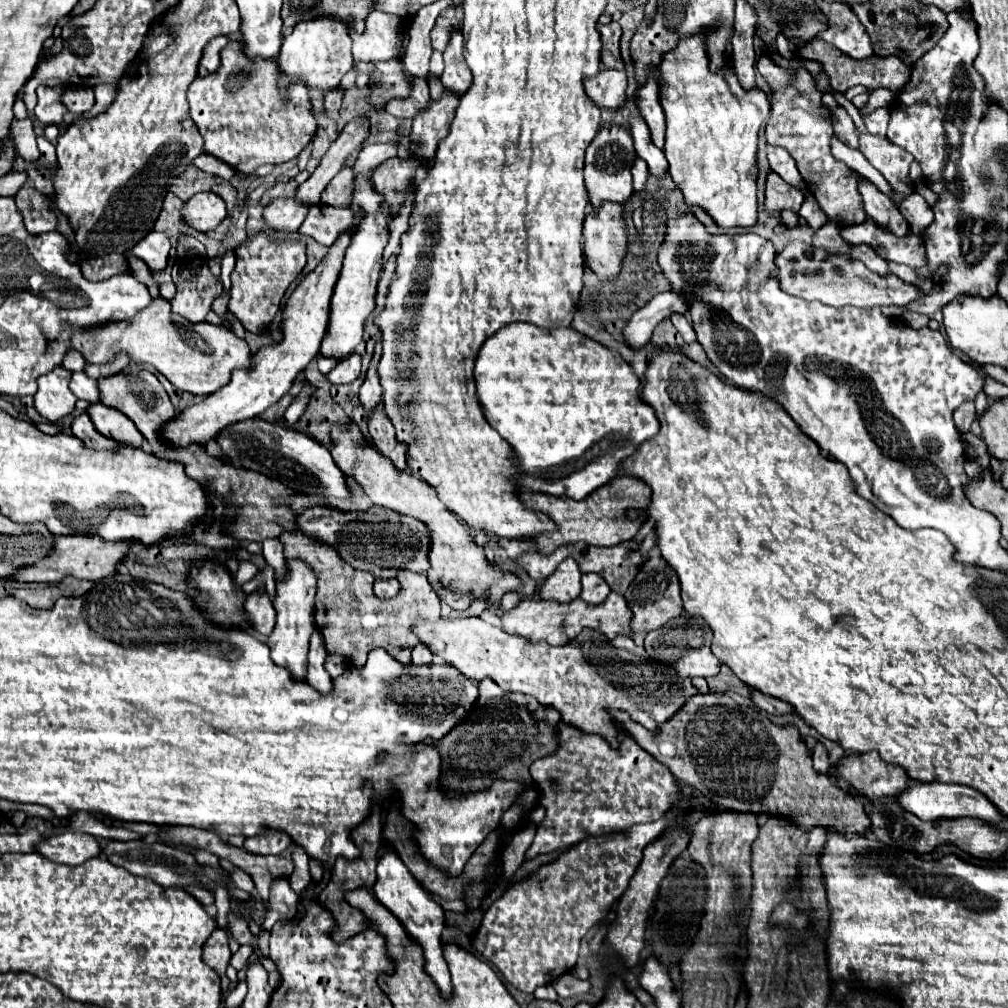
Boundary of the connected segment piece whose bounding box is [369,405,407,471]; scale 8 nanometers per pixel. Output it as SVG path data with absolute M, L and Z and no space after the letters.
M379 405L377 411L373 411L373 415L371 415L371 419L369 419L369 435L371 435L371 445L373 445L383 457L389 457L397 471L405 471L405 467L407 467L405 449L403 449L403 445L395 439L393 427L391 427L385 411L383 411L383 405Z

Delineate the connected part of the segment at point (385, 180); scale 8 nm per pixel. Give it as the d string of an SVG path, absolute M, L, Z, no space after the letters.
M413 153L409 159L393 157L385 163L381 163L373 173L373 183L377 191L381 191L389 203L389 207L395 211L401 207L401 203L407 197L407 187L411 181L415 181L417 171L429 171L429 165L425 165L421 159L417 159Z

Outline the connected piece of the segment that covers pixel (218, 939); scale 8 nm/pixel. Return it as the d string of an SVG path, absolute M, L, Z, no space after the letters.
M217 927L217 929L213 931L213 935L209 937L209 941L205 943L203 961L205 961L211 969L215 969L215 971L219 973L225 995L229 993L229 985L231 985L231 981L229 981L227 975L225 975L225 969L227 969L227 965L229 965L229 959L231 959L231 951L229 951L227 933Z

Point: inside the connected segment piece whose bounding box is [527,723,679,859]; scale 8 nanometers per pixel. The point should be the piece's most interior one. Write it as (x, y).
(598, 788)

